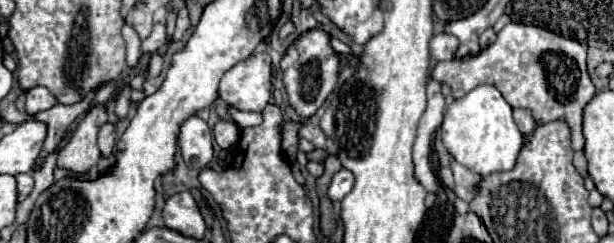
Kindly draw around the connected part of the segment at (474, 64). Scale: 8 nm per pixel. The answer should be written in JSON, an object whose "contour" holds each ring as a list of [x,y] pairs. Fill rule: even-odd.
{"contour":[[[509,22],[497,34],[497,40],[477,56],[471,56],[469,60],[455,58],[449,62],[439,62],[433,68],[431,78],[439,84],[447,84],[455,98],[465,96],[475,86],[491,84],[513,108],[529,110],[537,126],[553,120],[565,120],[571,130],[571,146],[579,152],[585,144],[581,134],[581,112],[597,92],[589,78],[585,58],[587,50],[577,40],[563,38],[537,26]]]}

